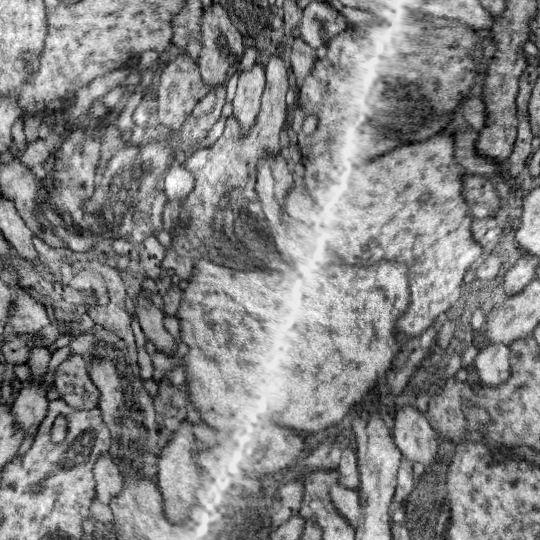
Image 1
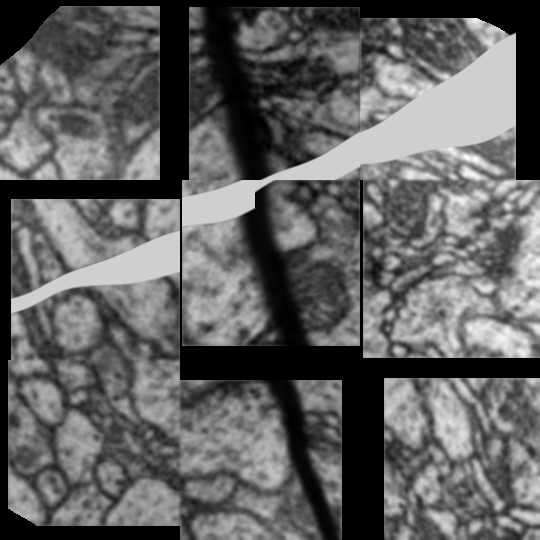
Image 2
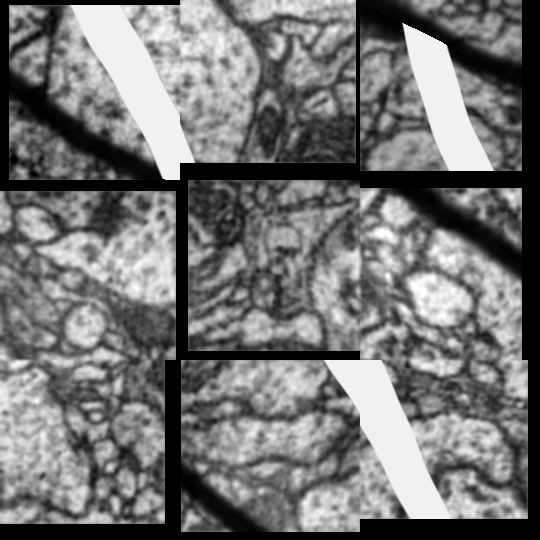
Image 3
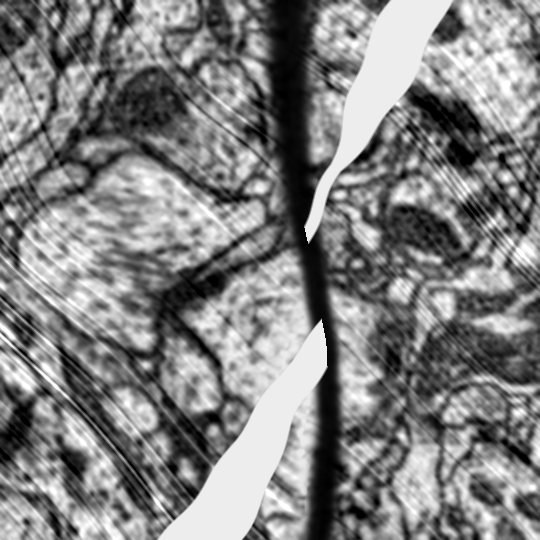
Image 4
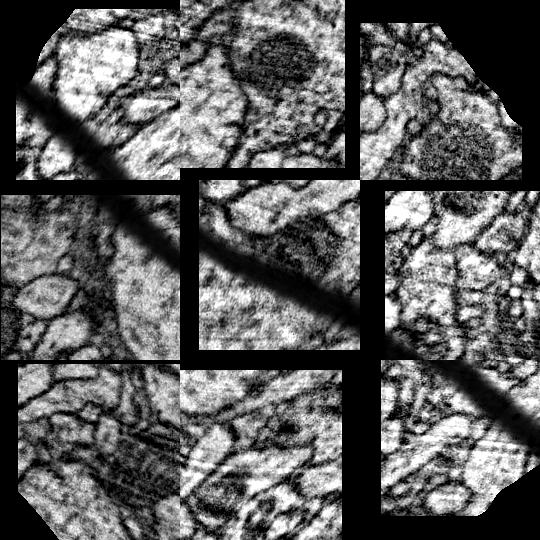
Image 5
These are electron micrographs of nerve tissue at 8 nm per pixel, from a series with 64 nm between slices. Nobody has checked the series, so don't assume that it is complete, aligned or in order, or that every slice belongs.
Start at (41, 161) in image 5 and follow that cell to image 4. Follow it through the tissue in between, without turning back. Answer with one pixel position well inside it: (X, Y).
(19, 380)

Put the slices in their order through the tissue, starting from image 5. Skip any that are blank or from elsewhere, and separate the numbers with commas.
5, 1, 3, 2, 4

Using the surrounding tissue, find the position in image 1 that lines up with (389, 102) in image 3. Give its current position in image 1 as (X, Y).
(53, 410)

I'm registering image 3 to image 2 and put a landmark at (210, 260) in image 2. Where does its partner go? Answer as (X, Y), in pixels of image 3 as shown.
(181, 27)

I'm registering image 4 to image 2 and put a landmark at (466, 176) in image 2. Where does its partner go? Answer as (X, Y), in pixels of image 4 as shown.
(521, 207)

